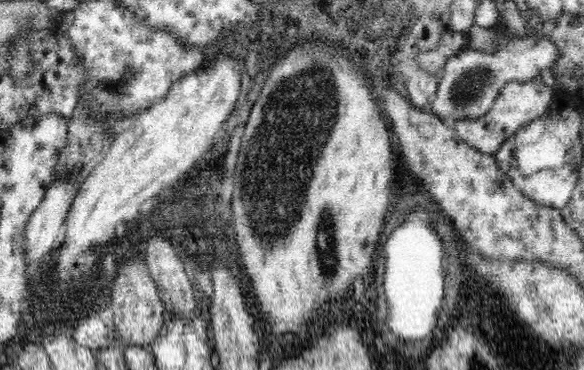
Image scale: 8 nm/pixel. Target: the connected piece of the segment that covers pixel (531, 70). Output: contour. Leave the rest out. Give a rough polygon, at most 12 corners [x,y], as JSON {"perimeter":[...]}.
{"perimeter":[[538,33],[444,65],[433,111],[452,126],[485,115],[508,81],[540,79],[559,57]]}

